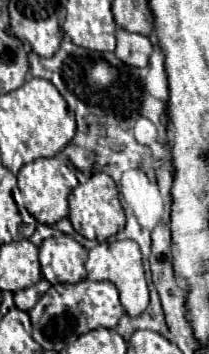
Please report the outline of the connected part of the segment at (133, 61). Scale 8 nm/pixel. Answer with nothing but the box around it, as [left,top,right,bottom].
[115,28,153,68]

